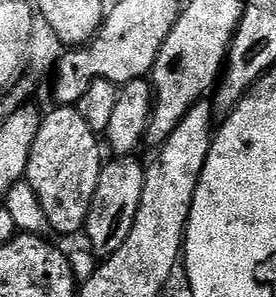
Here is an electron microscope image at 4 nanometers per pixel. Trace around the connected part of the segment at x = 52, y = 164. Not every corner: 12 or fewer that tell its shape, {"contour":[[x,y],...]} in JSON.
{"contour":[[75,106],[39,121],[25,182],[48,229],[84,231],[105,156]]}

